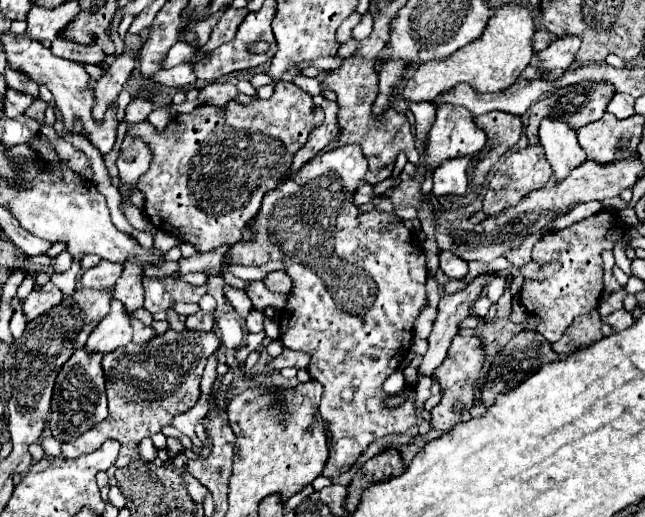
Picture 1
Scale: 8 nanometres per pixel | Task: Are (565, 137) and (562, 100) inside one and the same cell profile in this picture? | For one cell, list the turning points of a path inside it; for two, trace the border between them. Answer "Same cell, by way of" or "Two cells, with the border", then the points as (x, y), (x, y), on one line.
Two cells, with the border (539, 143), (538, 132), (544, 118), (561, 120), (577, 129)

